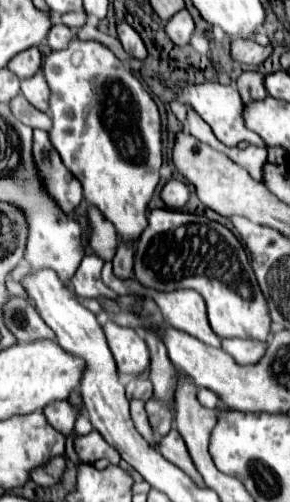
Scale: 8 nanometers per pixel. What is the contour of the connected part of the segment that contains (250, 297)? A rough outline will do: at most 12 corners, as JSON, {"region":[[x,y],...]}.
{"region":[[151,210],[135,280],[195,288],[219,338],[269,338],[241,242],[205,216]]}

